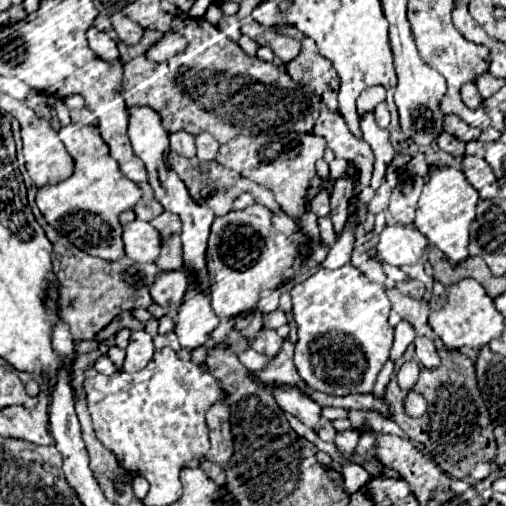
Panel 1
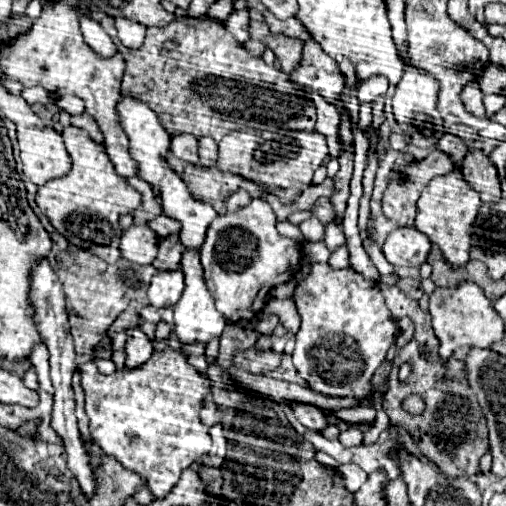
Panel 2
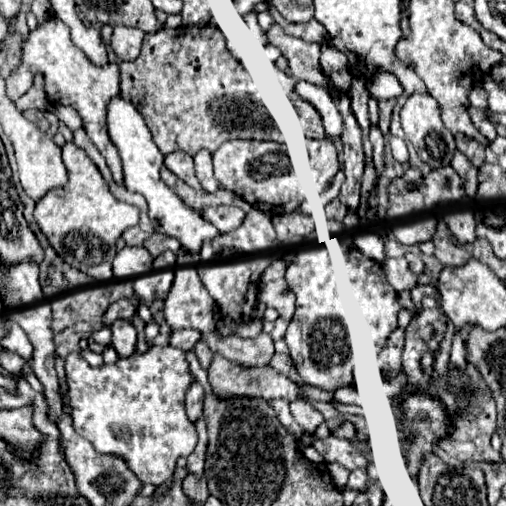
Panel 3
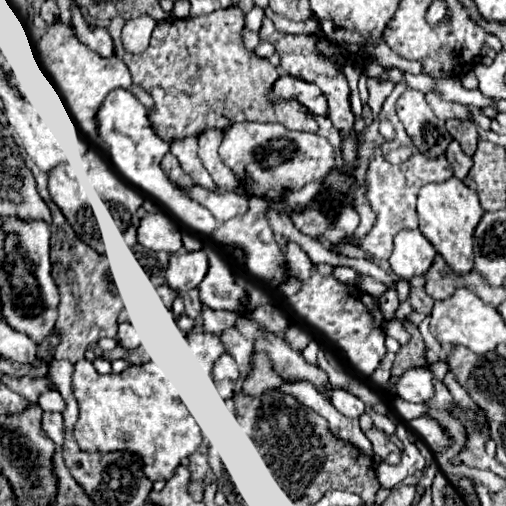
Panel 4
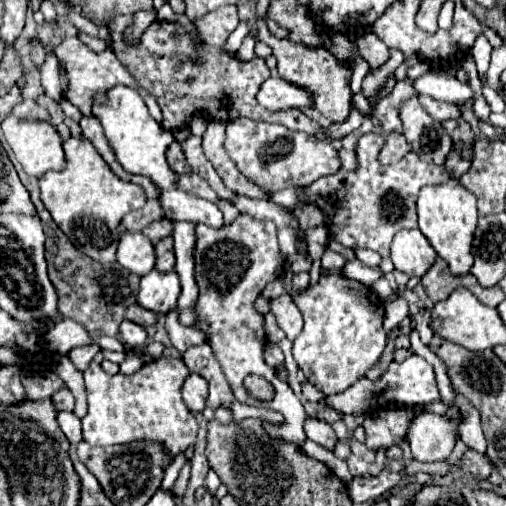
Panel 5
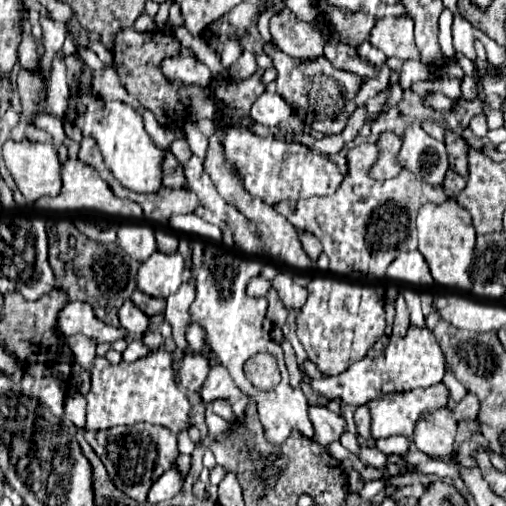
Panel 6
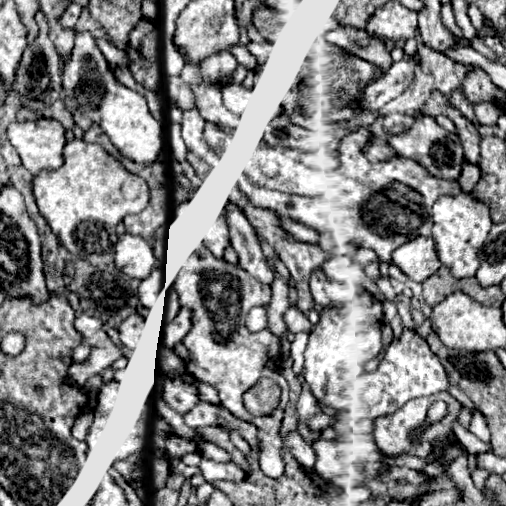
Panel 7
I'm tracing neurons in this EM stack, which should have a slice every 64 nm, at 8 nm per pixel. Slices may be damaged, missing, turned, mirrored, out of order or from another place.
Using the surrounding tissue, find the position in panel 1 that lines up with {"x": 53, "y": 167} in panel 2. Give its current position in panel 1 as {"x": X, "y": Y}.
{"x": 53, "y": 167}

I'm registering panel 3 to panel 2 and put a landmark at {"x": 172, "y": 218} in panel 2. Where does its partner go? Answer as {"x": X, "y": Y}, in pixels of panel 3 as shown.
{"x": 168, "y": 235}

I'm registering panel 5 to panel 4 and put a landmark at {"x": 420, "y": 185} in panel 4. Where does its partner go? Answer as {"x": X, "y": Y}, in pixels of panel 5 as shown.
{"x": 418, "y": 184}

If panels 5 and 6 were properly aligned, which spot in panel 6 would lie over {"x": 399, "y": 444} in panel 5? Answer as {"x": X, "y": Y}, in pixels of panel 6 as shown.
{"x": 401, "y": 431}

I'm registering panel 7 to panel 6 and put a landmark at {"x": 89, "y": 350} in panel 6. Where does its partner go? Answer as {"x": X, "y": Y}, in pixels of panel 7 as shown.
{"x": 92, "y": 366}

